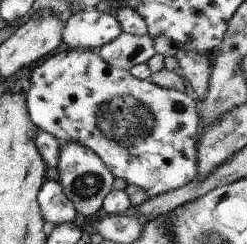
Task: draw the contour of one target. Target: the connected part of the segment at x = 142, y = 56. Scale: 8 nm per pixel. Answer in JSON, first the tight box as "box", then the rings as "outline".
{"box":[96,32,155,71],"outline":[[[122,32],[115,40],[104,44],[96,51],[108,65],[129,71],[135,64],[141,64],[142,62],[147,63],[155,54],[155,45],[153,44],[153,39],[149,35],[140,37],[132,35],[131,33]]]}

